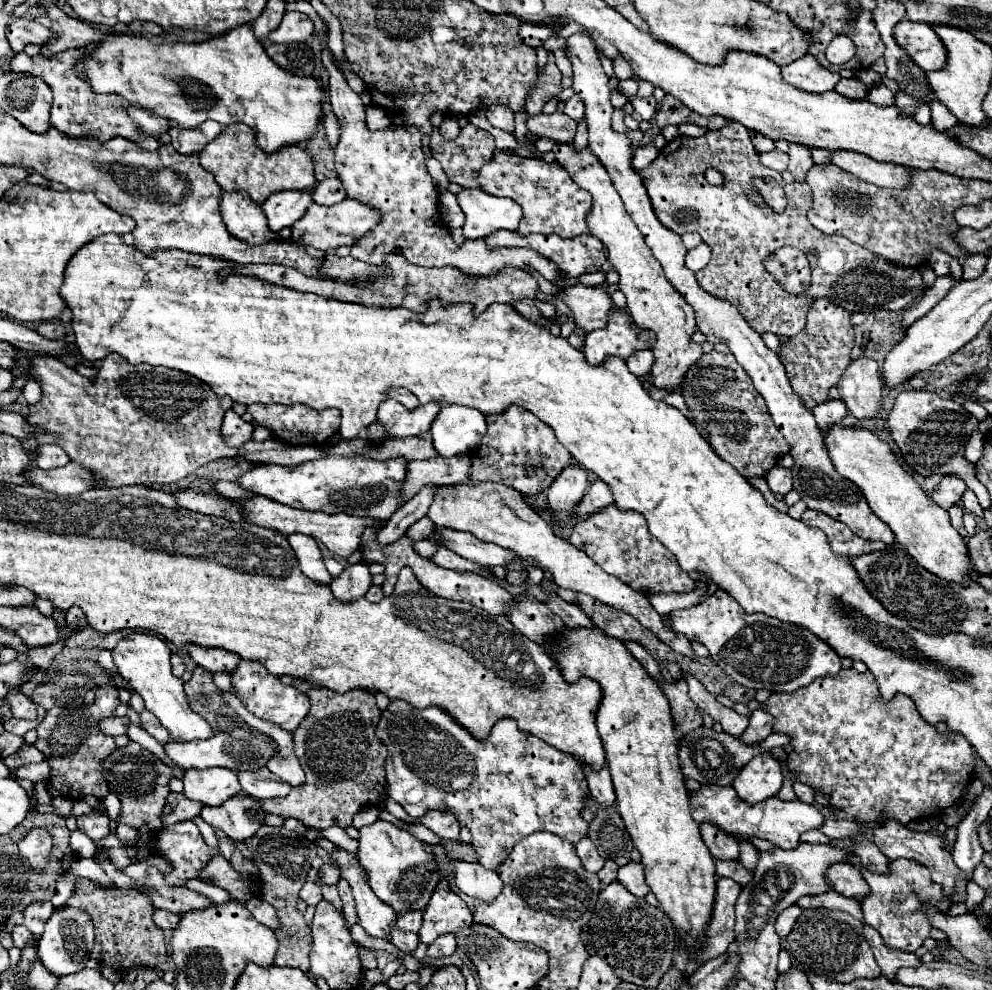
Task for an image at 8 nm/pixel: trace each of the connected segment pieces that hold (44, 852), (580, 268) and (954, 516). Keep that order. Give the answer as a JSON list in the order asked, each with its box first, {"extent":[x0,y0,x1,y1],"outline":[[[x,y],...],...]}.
[{"extent":[20,829,52,871],"outline":[[[32,829],[22,841],[20,841],[20,853],[32,863],[36,871],[42,871],[48,863],[50,849],[52,849],[52,837],[46,829]]]},{"extent":[486,231,606,277],"outline":[[[502,231],[502,233],[494,233],[492,237],[486,237],[488,245],[498,245],[498,247],[528,247],[534,249],[538,253],[542,253],[544,257],[556,261],[556,265],[560,265],[560,269],[568,275],[568,277],[580,277],[582,273],[594,273],[600,271],[602,265],[606,263],[606,251],[600,239],[596,239],[594,235],[588,237],[578,237],[572,241],[562,241],[556,235],[528,235],[528,237],[520,237],[516,231]]]},{"extent":[948,505,966,537],"outline":[[[954,505],[952,509],[948,509],[948,515],[950,515],[950,521],[952,521],[952,527],[954,527],[956,531],[960,531],[962,537],[966,537],[966,529],[964,529],[964,525],[962,525],[962,515],[964,515],[962,507]]]}]

